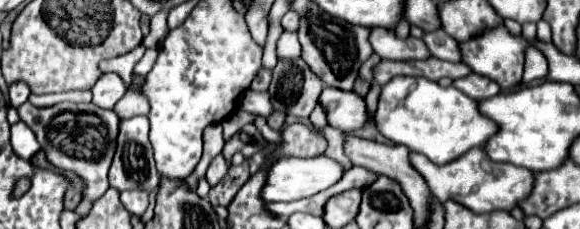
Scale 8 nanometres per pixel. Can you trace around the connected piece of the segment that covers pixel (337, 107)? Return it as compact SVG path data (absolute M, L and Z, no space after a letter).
M325 87L319 95L327 111L329 125L337 127L339 131L357 131L365 127L365 123L373 123L375 117L367 111L365 97L357 95L355 91L343 91Z

